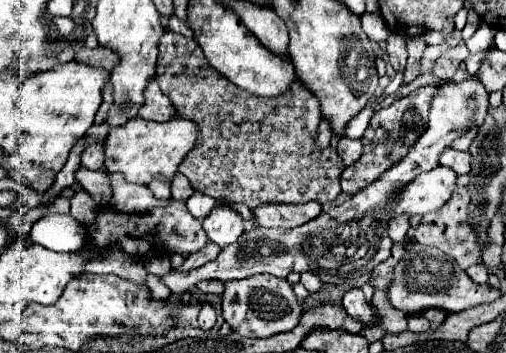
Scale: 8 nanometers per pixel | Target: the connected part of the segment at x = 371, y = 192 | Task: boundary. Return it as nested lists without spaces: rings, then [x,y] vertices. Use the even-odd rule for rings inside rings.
[[[471,77],[463,83],[443,85],[431,103],[429,125],[415,141],[415,145],[409,147],[409,153],[401,161],[393,163],[379,179],[369,183],[369,187],[355,193],[349,201],[329,209],[327,213],[321,213],[317,219],[311,219],[309,223],[295,229],[275,229],[275,227],[247,229],[241,235],[241,239],[225,247],[215,261],[209,261],[203,267],[191,271],[171,269],[167,275],[159,279],[171,289],[171,295],[181,295],[201,281],[227,283],[259,273],[287,277],[291,271],[297,273],[311,271],[323,283],[343,285],[357,281],[361,275],[367,275],[377,263],[385,261],[391,253],[393,241],[389,237],[387,221],[391,217],[393,205],[397,205],[401,189],[409,185],[419,173],[437,167],[441,153],[449,149],[449,145],[457,137],[465,135],[465,131],[469,131],[471,127],[481,127],[487,117],[487,109],[489,109],[489,93],[485,91],[485,87],[481,87],[477,77]]]

